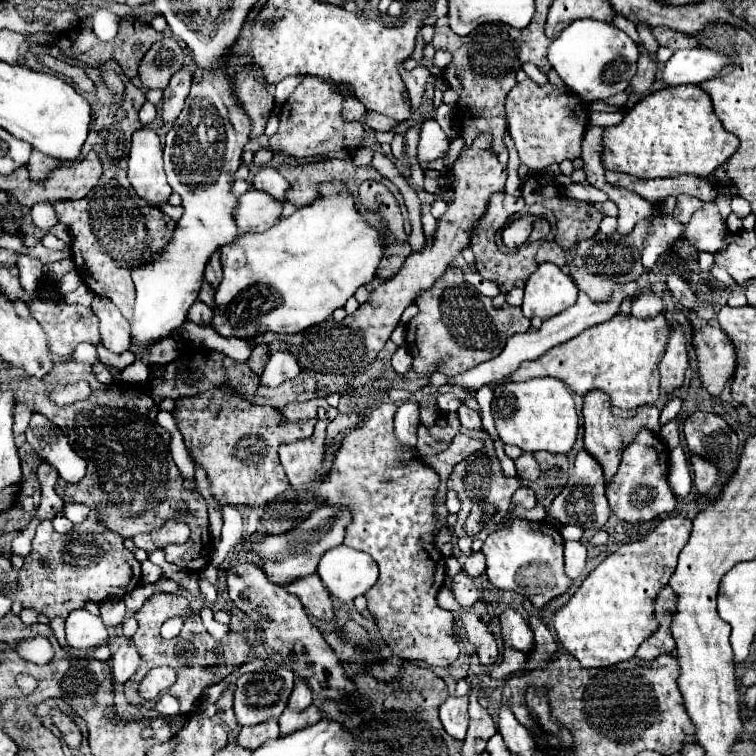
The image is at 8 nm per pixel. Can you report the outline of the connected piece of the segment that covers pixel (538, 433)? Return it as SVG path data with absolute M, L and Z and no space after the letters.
M533 378L525 382L503 382L493 390L493 418L503 444L519 446L523 452L569 452L577 438L579 418L573 396L565 382L555 378Z

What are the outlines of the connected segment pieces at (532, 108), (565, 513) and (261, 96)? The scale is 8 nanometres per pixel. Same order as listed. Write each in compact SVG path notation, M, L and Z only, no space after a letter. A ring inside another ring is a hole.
M531 78L519 82L507 96L507 126L519 150L519 158L531 170L541 172L551 164L575 160L581 156L581 140L589 122L589 102L567 88L557 88L547 82L539 86Z
M579 450L573 474L569 476L567 486L561 490L561 494L551 504L549 516L561 524L581 526L583 530L601 530L611 514L609 504L607 504L607 496L605 496L605 486L607 486L607 482L605 482L601 464L587 450ZM587 504L593 504L593 506L587 506Z
M251 70L235 74L235 94L241 98L245 112L251 118L251 138L259 138L265 130L267 118L273 110L273 96L267 92L267 86L255 78Z

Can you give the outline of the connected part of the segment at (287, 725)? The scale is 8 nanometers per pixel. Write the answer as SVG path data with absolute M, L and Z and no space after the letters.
M311 704L305 710L283 710L283 714L279 716L279 726L281 726L281 736L291 734L293 730L299 730L303 726L311 726L315 722L319 722L319 718L323 718L323 712L319 706Z

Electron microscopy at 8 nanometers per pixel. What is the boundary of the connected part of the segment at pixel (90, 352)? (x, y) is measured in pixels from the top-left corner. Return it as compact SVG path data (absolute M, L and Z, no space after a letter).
M79 344L75 348L75 354L73 354L73 360L79 360L79 362L85 362L85 364L97 364L101 362L99 356L97 356L97 350L93 344Z

